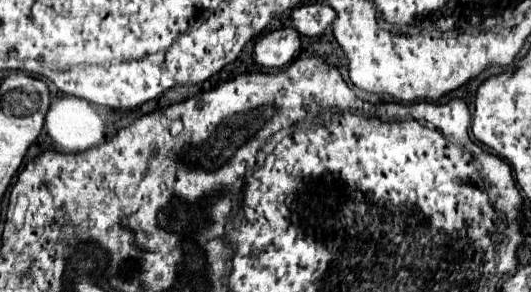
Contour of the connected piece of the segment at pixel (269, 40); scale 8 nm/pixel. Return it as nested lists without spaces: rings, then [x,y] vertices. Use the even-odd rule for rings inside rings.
[[[293,27],[277,29],[255,41],[253,59],[263,67],[281,69],[293,59],[299,47],[301,47],[301,35],[297,35]]]

